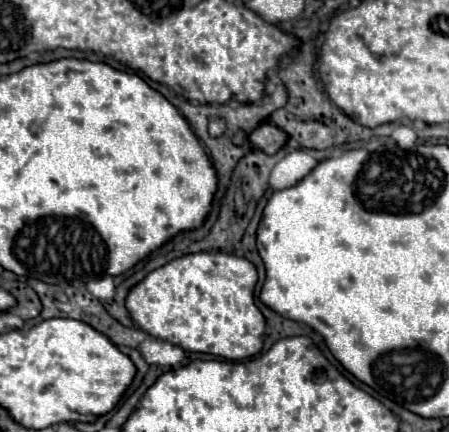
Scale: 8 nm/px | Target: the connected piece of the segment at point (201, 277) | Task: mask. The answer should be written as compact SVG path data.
M199 252L187 254L183 258L171 260L167 266L153 270L139 282L127 296L127 310L131 318L147 334L171 342L185 352L203 352L221 356L227 360L247 360L261 352L265 340L265 318L255 306L255 284L257 268L241 256L223 254L223 252Z

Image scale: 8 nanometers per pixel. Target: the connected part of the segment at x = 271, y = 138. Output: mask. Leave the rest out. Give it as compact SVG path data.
M263 122L255 132L251 132L249 140L255 148L263 150L265 154L277 154L287 144L289 136L281 128L277 128L275 124Z

